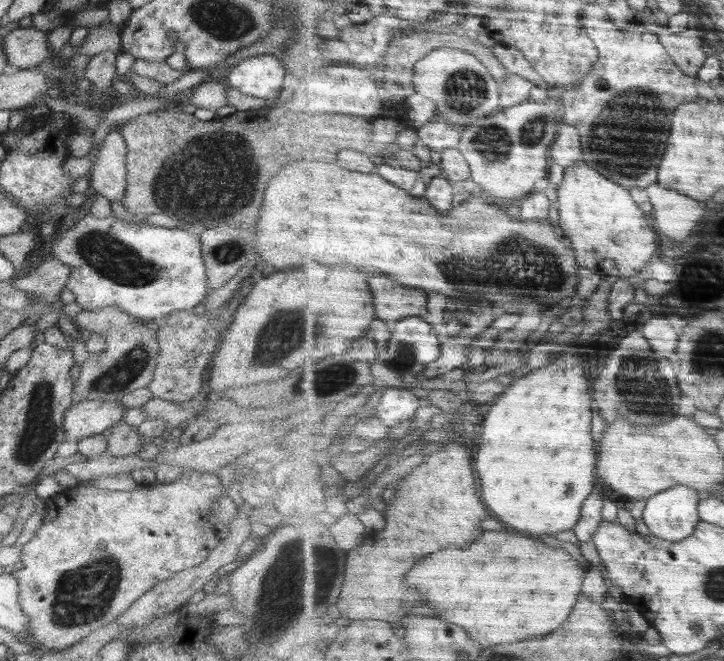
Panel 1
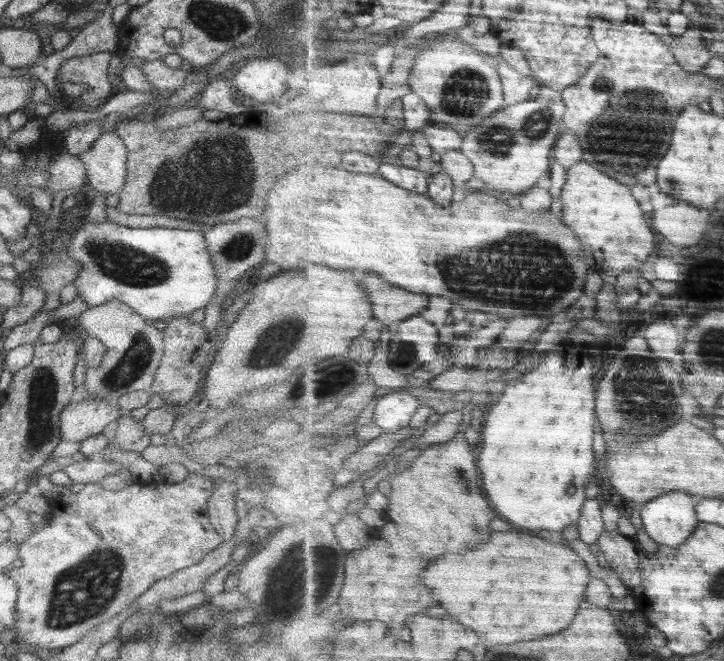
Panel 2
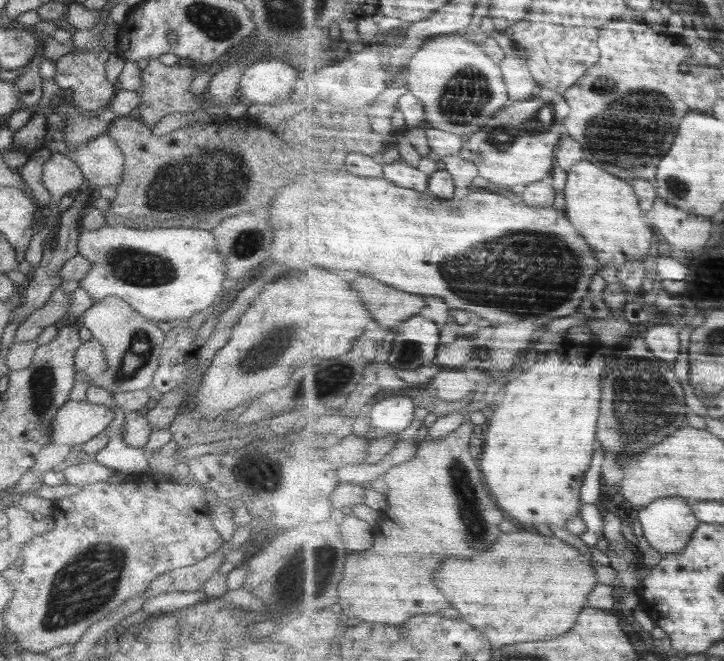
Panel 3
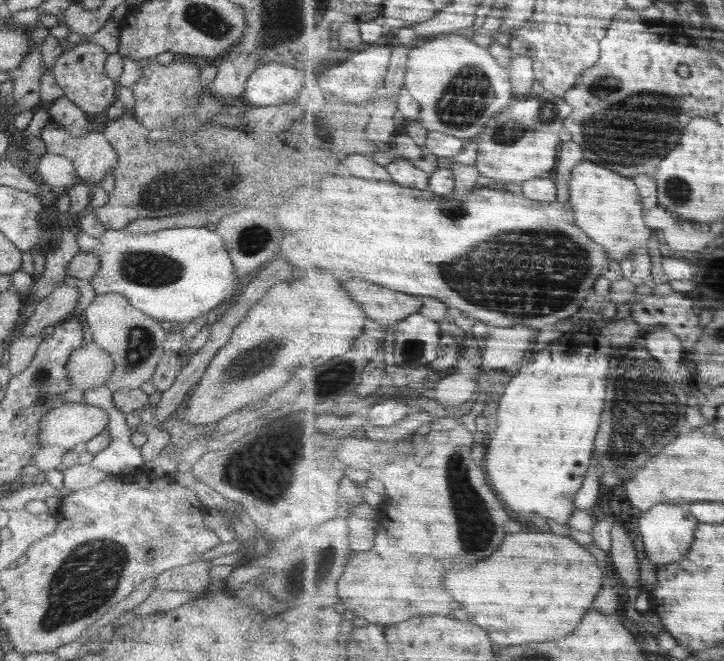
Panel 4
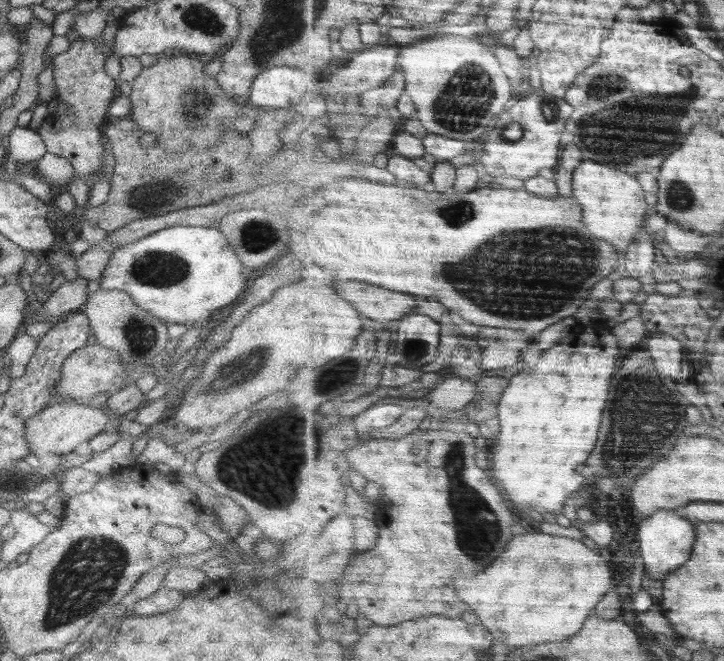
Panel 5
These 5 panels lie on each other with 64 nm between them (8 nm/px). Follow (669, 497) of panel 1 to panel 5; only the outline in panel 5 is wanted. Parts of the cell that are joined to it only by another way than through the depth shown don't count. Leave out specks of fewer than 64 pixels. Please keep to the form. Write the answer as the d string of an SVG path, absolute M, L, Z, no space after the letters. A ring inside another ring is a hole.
M666 508L642 521L638 531L640 550L645 561L645 569L654 581L664 582L670 573L678 571L692 559L697 543L697 524L685 516L681 509Z

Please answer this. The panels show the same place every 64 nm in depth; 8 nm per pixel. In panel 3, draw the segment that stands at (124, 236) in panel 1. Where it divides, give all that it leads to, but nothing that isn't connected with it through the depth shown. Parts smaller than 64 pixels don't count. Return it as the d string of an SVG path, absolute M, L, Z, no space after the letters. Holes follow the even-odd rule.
M103 225L94 231L82 230L77 240L78 255L90 261L90 270L79 281L94 302L117 296L153 322L186 322L200 311L210 311L223 296L222 283L227 278L223 256L217 251L209 226L192 228L134 229Z

